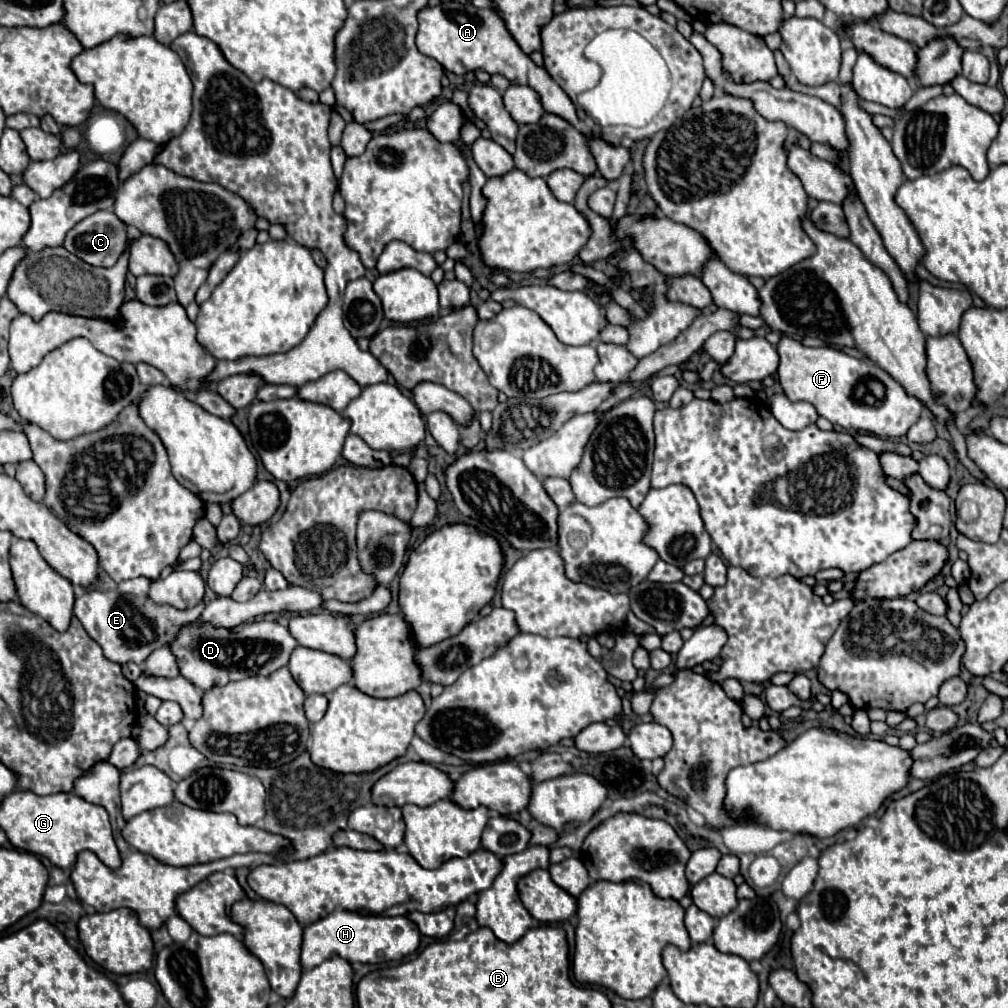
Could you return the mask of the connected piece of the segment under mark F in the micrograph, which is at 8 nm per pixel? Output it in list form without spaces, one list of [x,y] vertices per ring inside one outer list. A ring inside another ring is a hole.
[[[787,336],[779,342],[779,356],[781,364],[777,370],[777,378],[787,398],[791,398],[793,402],[811,402],[823,418],[849,432],[867,432],[881,438],[897,438],[905,436],[907,430],[921,416],[923,404],[917,398],[907,396],[903,386],[899,386],[899,382],[895,382],[885,370],[877,368],[873,362],[867,362],[863,358],[851,358],[827,346],[807,348]],[[871,390],[875,392],[873,398],[865,398]]]

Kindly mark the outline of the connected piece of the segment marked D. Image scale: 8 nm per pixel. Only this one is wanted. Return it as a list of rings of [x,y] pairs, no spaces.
[[[195,620],[181,626],[175,640],[169,642],[169,650],[177,660],[181,676],[201,690],[209,690],[213,686],[223,686],[257,674],[267,676],[289,662],[291,650],[295,646],[295,638],[287,634],[285,626],[269,620],[245,622],[231,630],[211,628],[211,624]]]

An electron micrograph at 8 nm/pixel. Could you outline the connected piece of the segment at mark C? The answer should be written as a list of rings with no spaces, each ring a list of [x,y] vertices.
[[[99,210],[91,218],[75,224],[63,244],[69,252],[91,266],[113,266],[127,248],[125,224],[109,210]]]

